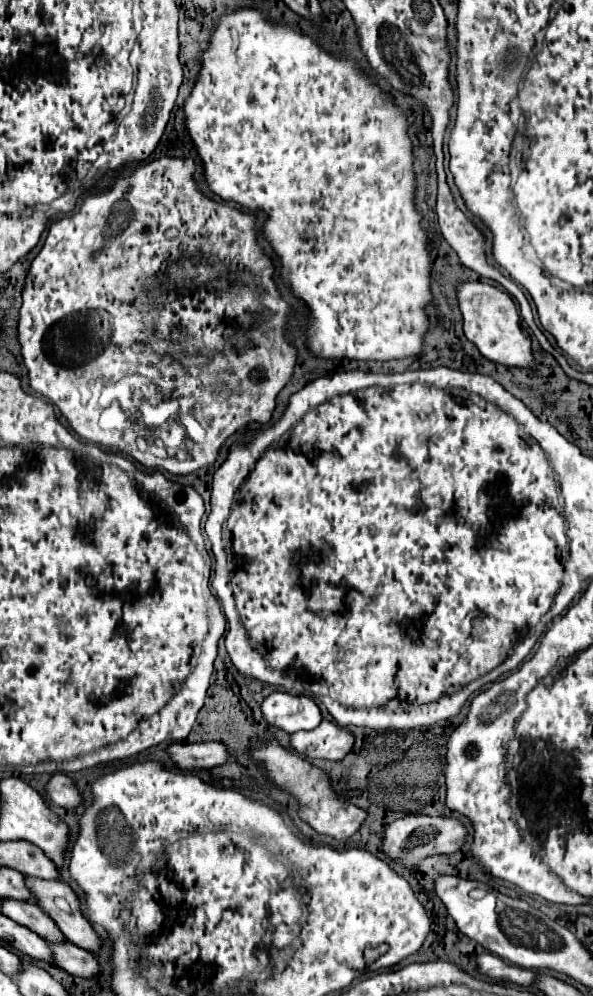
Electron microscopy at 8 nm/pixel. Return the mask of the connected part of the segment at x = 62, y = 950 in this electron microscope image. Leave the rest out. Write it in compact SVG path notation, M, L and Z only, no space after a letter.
M71 941L49 943L49 949L53 953L55 965L75 977L95 977L99 971L97 959L89 951L73 945Z

